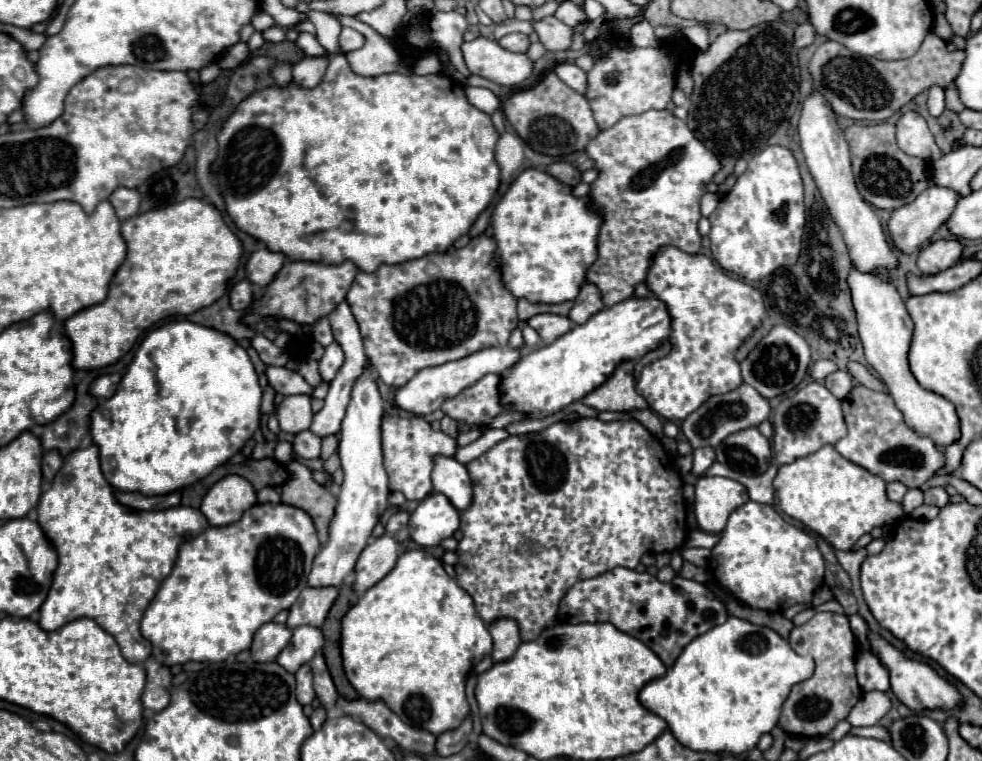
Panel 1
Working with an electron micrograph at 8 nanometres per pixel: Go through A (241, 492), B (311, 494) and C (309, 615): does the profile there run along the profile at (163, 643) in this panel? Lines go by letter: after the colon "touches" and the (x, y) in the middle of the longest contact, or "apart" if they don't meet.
A: touches (228, 524)
B: touches (310, 516)
C: touches (298, 596)

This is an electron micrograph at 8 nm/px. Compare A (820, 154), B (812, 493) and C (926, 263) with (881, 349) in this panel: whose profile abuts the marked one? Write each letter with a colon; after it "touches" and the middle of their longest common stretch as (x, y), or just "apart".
A: touches (867, 271)
B: apart
C: apart

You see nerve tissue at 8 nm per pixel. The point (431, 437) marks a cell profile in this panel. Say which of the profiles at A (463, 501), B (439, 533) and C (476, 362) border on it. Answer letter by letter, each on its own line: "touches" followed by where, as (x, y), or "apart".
A: touches (434, 465)
B: touches (424, 497)
C: touches (412, 415)

